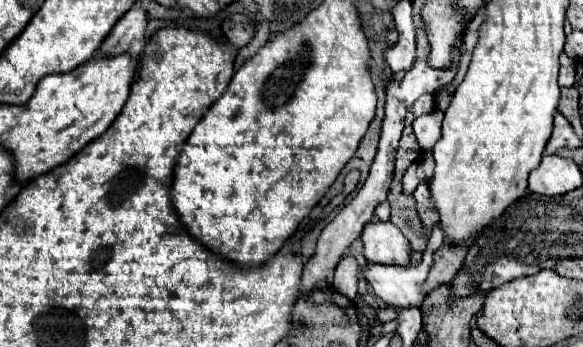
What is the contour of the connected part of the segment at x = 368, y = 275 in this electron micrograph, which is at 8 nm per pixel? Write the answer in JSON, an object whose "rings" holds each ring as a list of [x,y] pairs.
{"rings":[[[426,250],[424,260],[416,268],[366,264],[366,268],[362,270],[362,276],[368,280],[374,292],[386,304],[396,308],[408,308],[408,306],[420,308],[424,300],[422,284],[424,284],[424,278],[428,276],[430,266],[432,266],[432,254],[430,250]]]}

